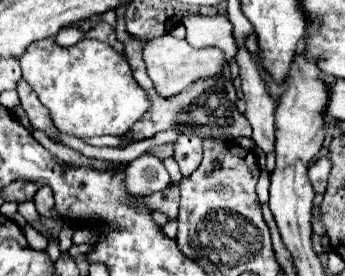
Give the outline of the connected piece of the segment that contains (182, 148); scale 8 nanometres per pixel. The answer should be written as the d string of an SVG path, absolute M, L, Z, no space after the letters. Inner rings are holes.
M180 136L178 142L174 144L174 158L180 166L182 176L190 176L202 160L202 140L194 136L192 138Z

